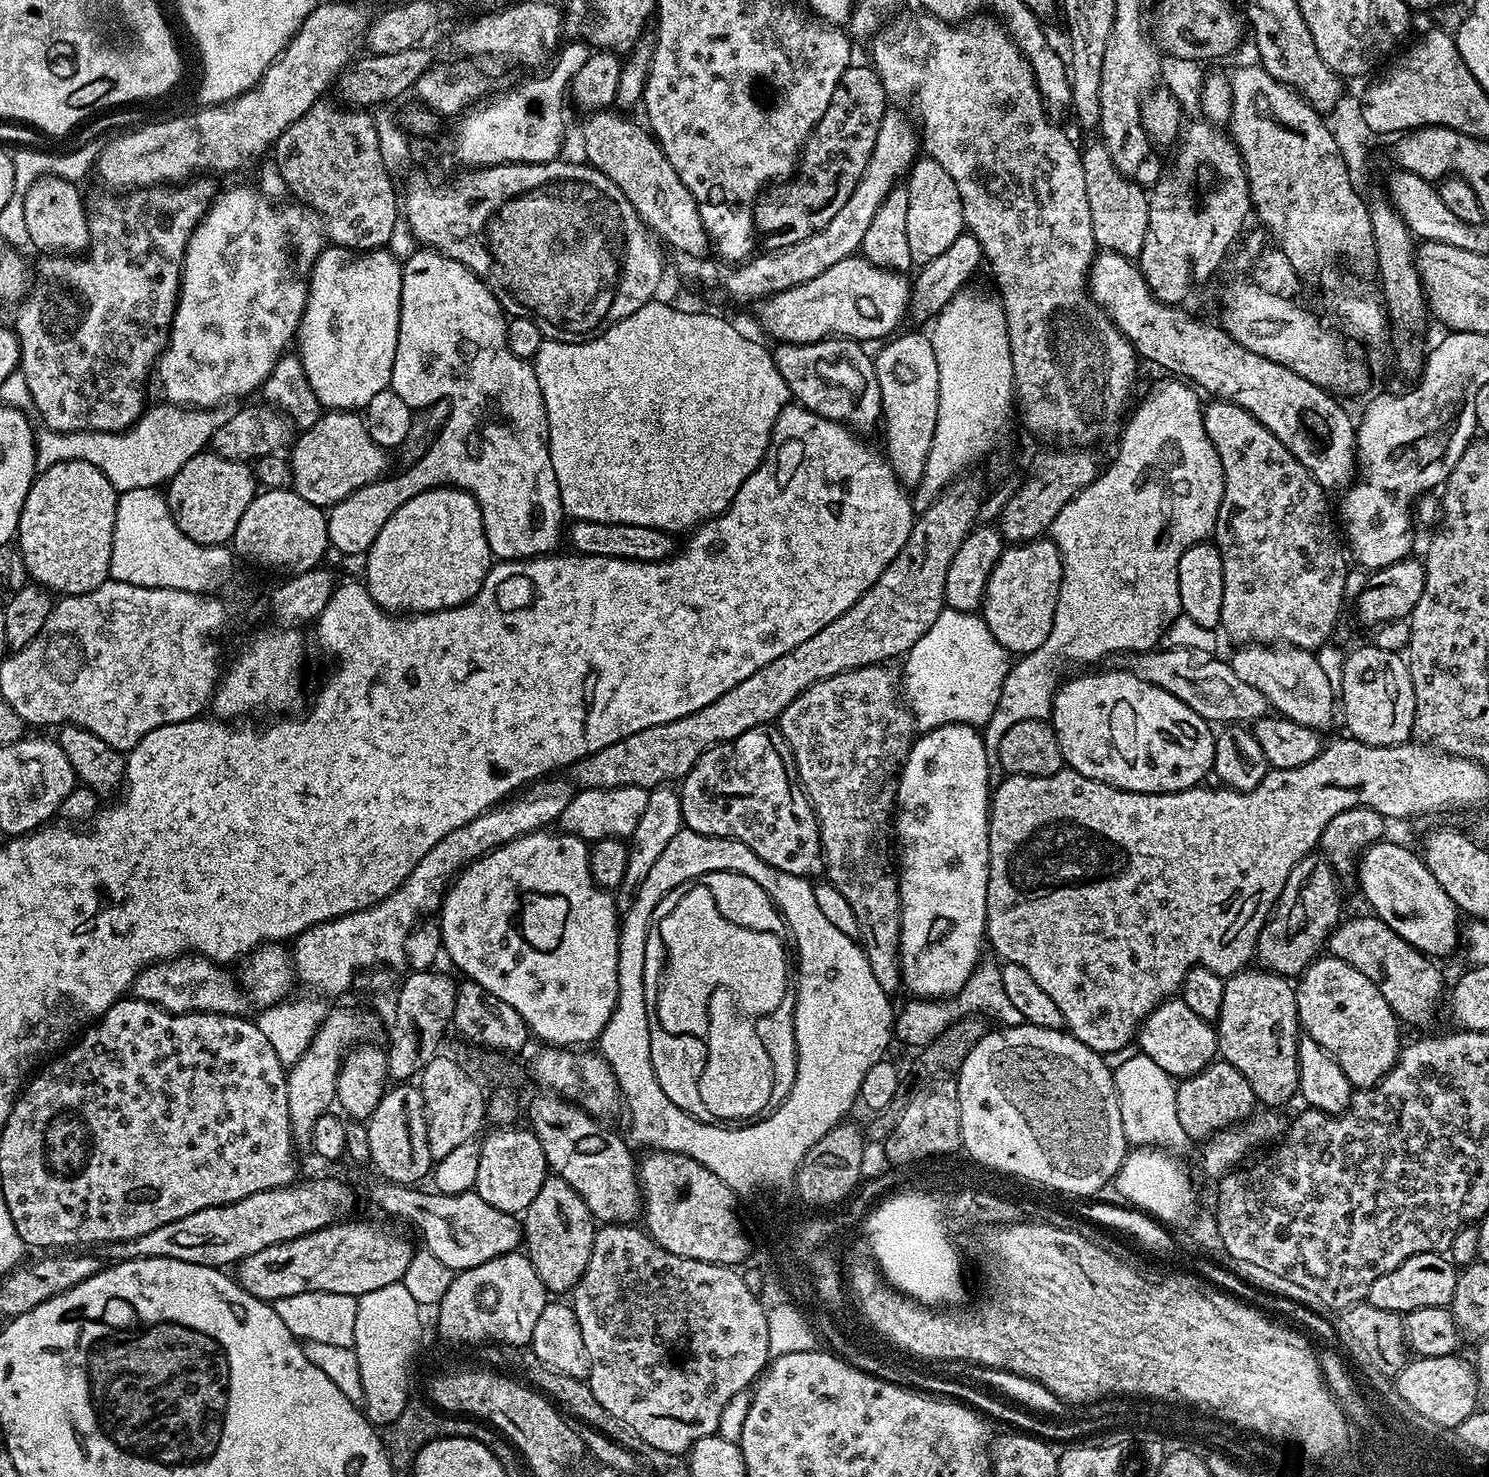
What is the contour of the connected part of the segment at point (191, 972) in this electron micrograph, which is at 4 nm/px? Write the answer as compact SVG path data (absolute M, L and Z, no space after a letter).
M185 954L174 960L165 960L145 968L132 983L131 995L165 1008L167 1012L217 1012L223 1016L234 1016L241 1011L244 1000L228 977L229 969L199 954Z

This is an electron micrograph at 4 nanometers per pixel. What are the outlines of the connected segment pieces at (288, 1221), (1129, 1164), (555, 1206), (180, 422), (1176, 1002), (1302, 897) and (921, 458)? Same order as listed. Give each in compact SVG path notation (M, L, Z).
M340 1180L297 1182L286 1188L250 1194L238 1202L186 1214L186 1218L178 1218L174 1222L166 1222L166 1226L158 1226L158 1230L150 1230L150 1234L142 1234L133 1240L117 1240L107 1245L106 1252L112 1262L154 1258L223 1269L228 1266L224 1264L239 1265L240 1261L250 1254L258 1254L258 1250L266 1246L281 1244L317 1232L319 1228L327 1228L329 1224L347 1221L355 1204L356 1196L351 1186Z
M1133 1147L1122 1162L1114 1181L1114 1188L1120 1191L1119 1199L1147 1212L1165 1226L1180 1224L1189 1215L1188 1220L1193 1215L1196 1192L1179 1158L1179 1155L1160 1147Z
M557 1176L544 1180L537 1197L522 1216L522 1240L528 1260L549 1293L572 1291L589 1265L596 1222L589 1207L572 1187Z
M161 405L147 409L124 432L58 432L47 426L43 427L42 431L39 429L35 433L36 465L43 470L60 461L90 462L96 469L102 470L117 493L136 488L159 487L171 481L190 458L203 451L211 443L214 430L222 426L229 417L229 413L222 408L183 409L180 405Z
M1169 998L1145 1018L1138 1029L1139 1051L1154 1060L1173 1078L1193 1076L1214 1063L1218 1056L1216 1030L1209 1021L1198 1018L1179 998Z
M1320 854L1304 856L1298 866L1290 870L1282 894L1272 905L1268 921L1256 936L1254 956L1259 967L1285 978L1296 978L1321 955L1330 933L1342 920L1340 888L1336 880L1337 873Z
M912 330L902 336L889 339L878 354L875 353L875 373L878 374L879 389L882 393L881 419L886 442L885 457L896 474L896 479L906 488L915 488L921 482L936 432L939 406L939 374L936 354L927 333Z

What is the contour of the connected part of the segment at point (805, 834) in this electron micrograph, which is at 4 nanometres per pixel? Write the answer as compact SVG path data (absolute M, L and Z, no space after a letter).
M760 724L757 728L746 730L746 734L738 734L738 738L706 749L679 781L678 791L684 827L691 832L742 842L750 846L762 862L786 874L816 878L819 872L821 875L825 871L820 827L808 795L796 777L794 756L779 727Z

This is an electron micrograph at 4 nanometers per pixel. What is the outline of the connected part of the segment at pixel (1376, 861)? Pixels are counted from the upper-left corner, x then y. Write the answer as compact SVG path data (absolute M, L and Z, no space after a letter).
M1385 838L1363 849L1358 860L1361 894L1368 899L1374 915L1410 946L1429 958L1450 955L1462 940L1462 916L1456 903L1438 886L1417 853L1415 856L1410 849L1391 844L1390 840Z

